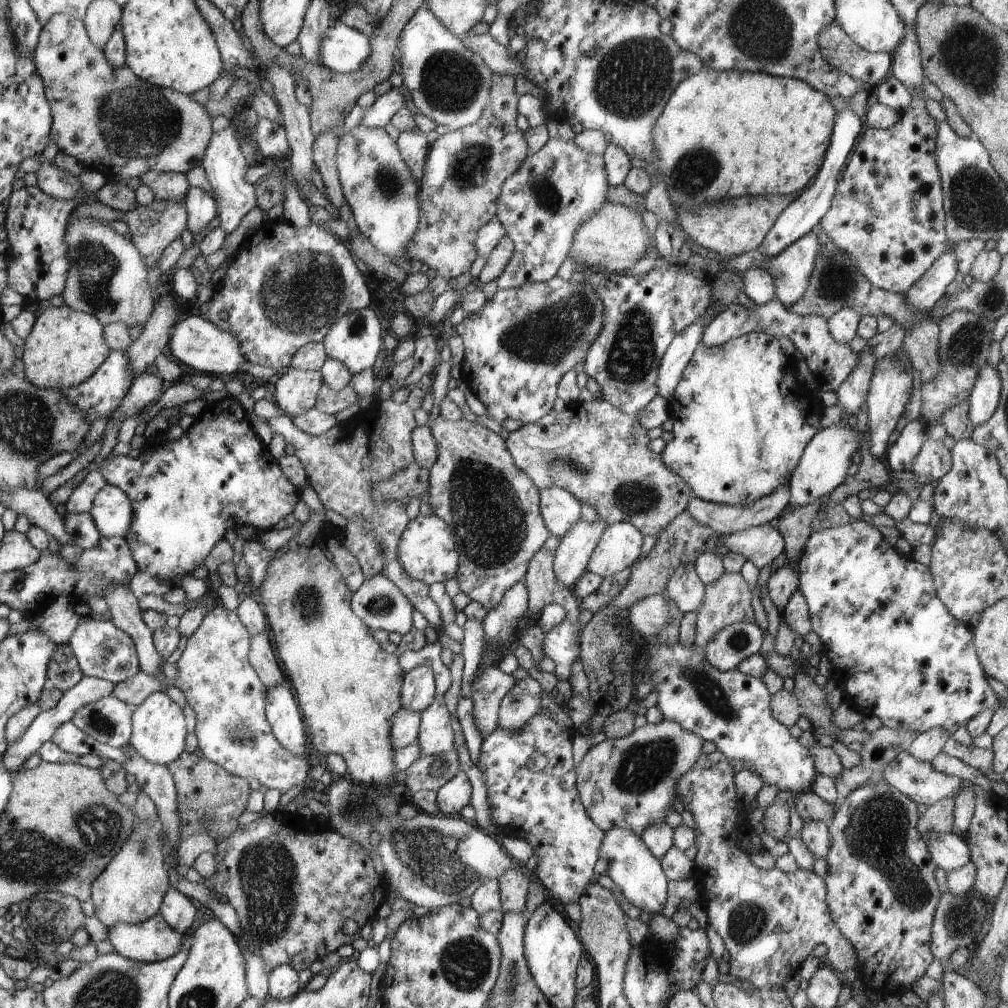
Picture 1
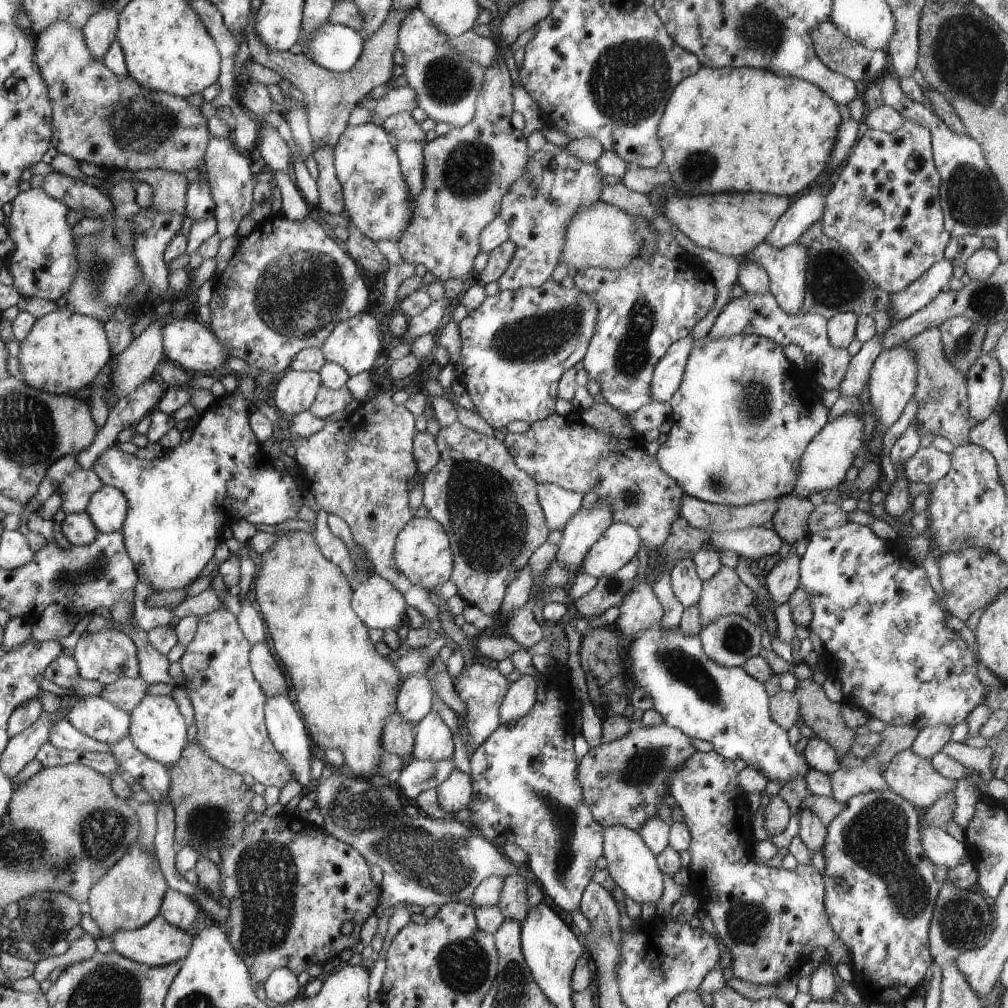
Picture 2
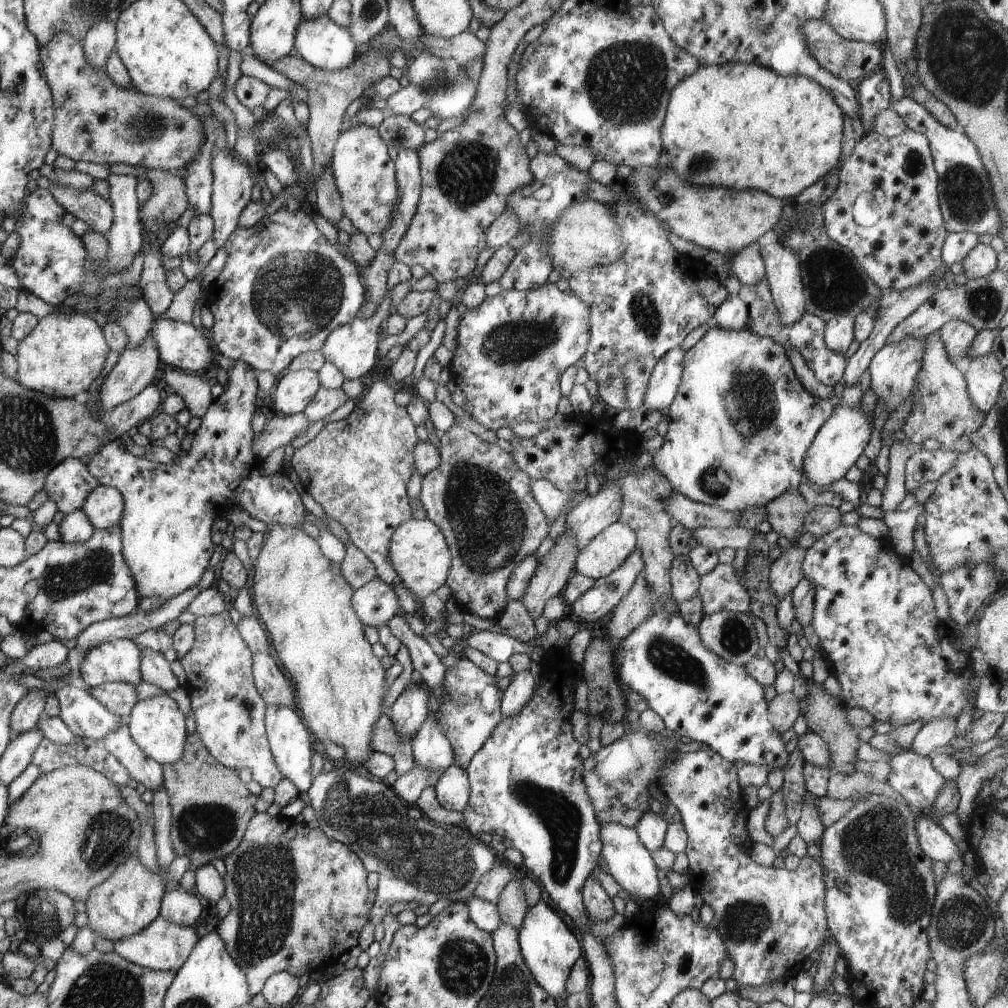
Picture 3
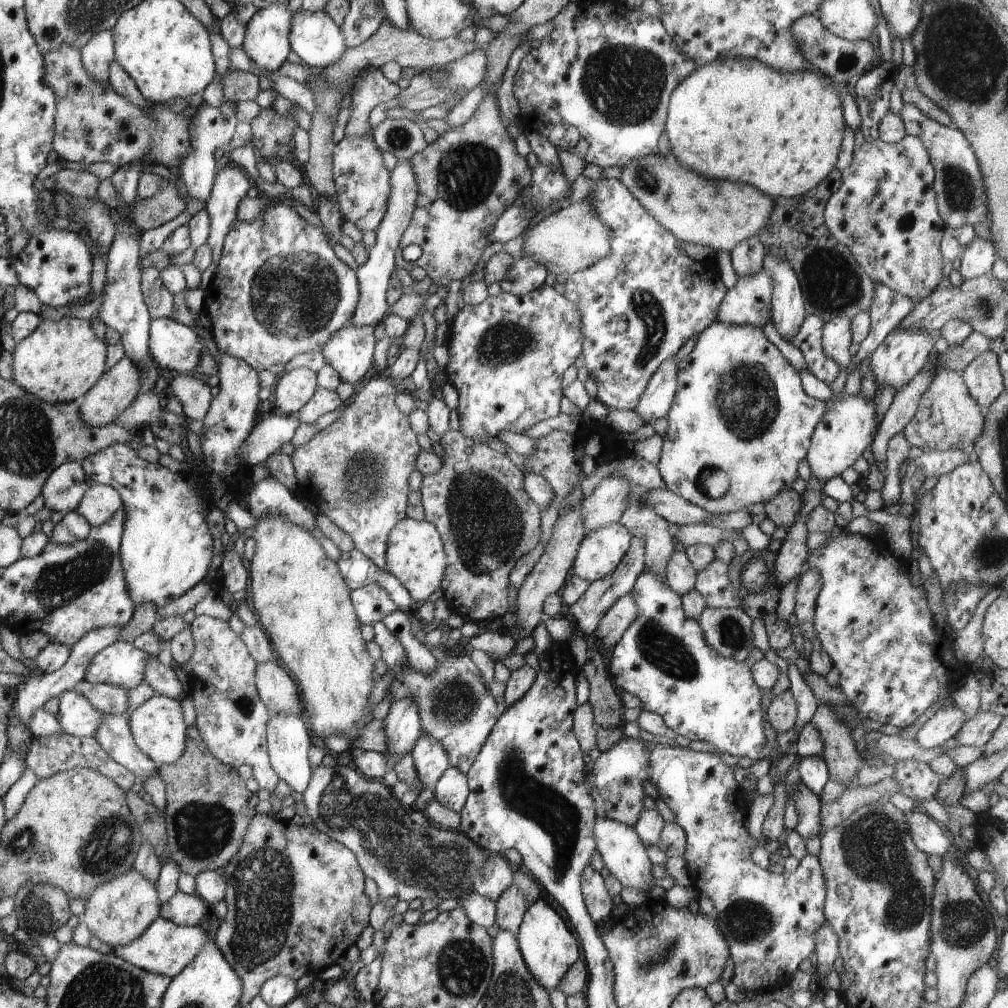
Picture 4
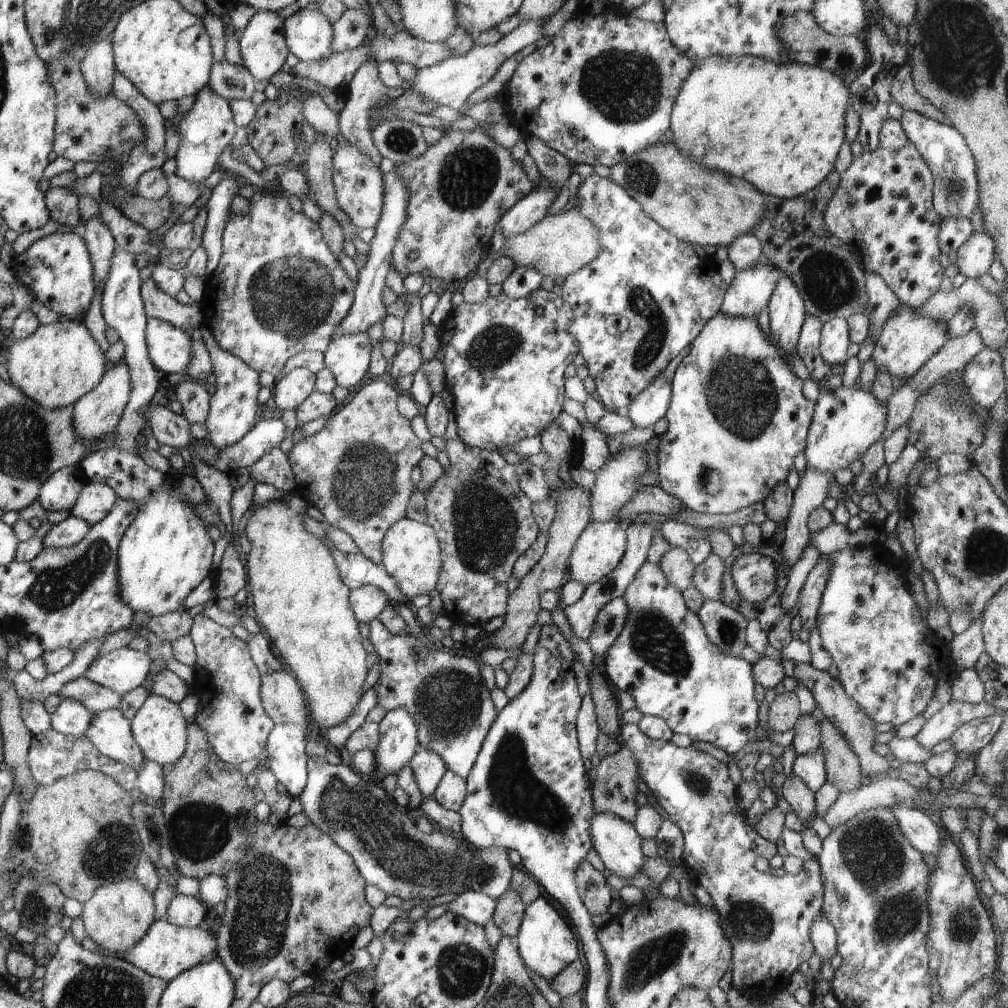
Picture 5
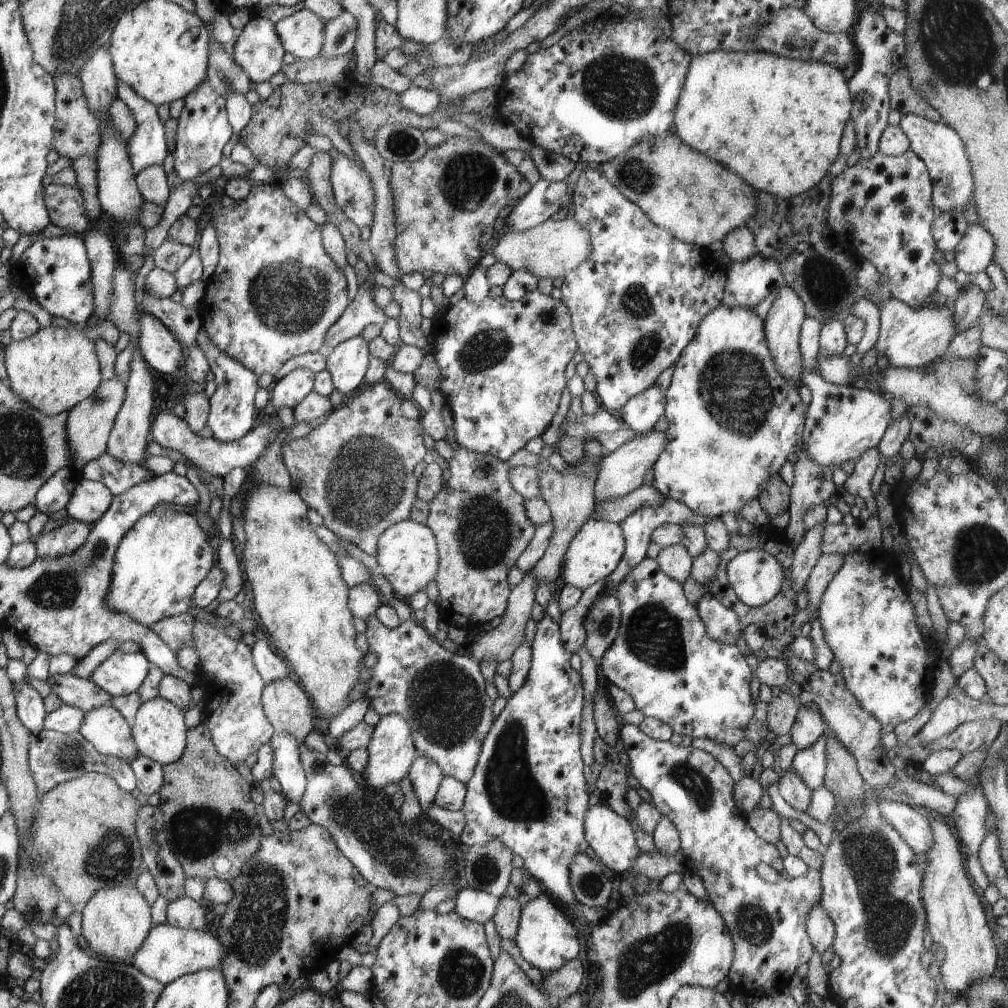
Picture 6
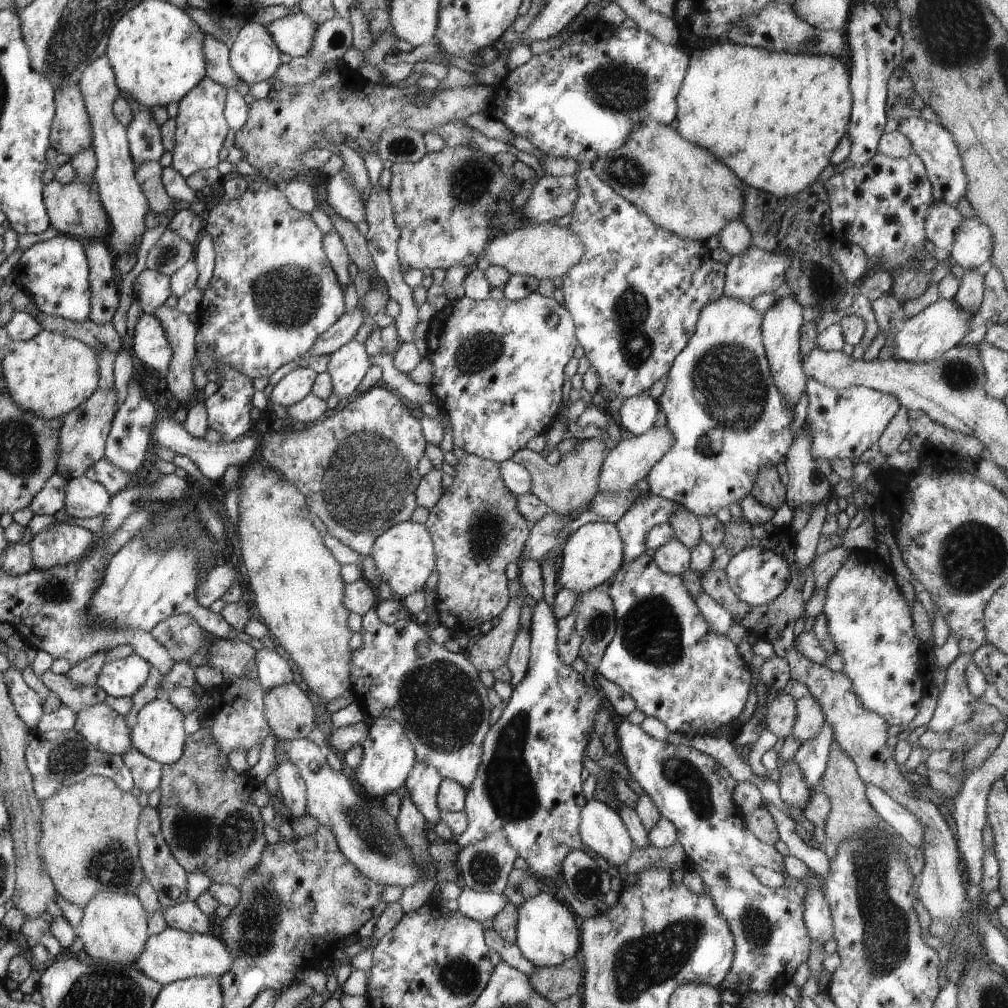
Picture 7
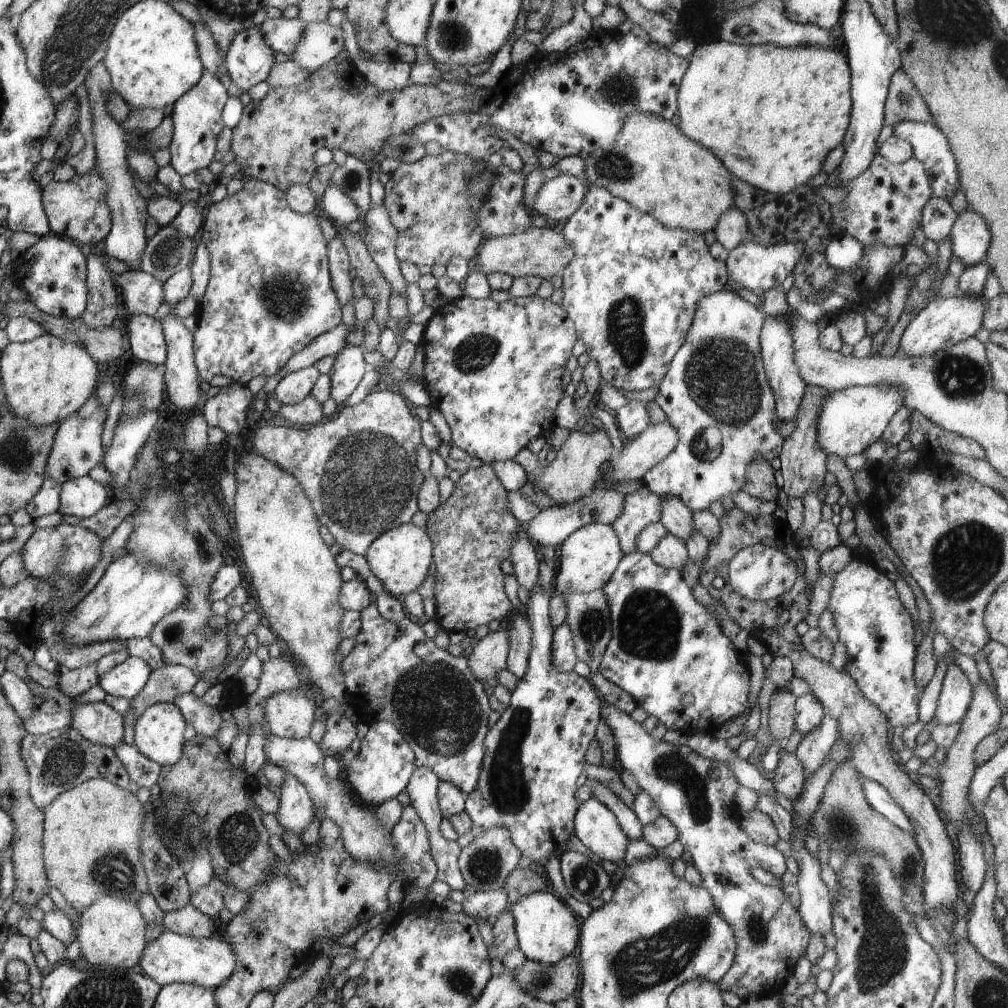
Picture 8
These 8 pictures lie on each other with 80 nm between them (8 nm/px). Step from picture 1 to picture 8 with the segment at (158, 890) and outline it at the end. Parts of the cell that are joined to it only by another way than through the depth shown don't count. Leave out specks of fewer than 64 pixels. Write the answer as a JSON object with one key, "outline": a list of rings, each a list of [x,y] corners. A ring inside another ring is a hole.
{"outline":[[[106,895],[90,905],[79,916],[76,939],[80,942],[80,954],[86,962],[120,969],[137,969],[145,952],[147,922],[134,901]]]}

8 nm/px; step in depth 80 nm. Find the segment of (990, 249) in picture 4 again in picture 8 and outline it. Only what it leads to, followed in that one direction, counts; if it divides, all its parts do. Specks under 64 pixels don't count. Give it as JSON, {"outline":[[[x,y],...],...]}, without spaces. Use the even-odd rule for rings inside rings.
{"outline":[[[967,208],[957,214],[948,239],[953,255],[969,267],[984,262],[990,246],[990,230],[976,211]]]}

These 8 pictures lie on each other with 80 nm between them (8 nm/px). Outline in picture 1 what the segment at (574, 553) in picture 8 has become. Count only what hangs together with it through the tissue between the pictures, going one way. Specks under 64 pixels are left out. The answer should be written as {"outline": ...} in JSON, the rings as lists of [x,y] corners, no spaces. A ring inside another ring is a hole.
{"outline":[[[620,521],[608,525],[592,551],[587,571],[604,578],[636,564],[643,540],[633,524]]]}

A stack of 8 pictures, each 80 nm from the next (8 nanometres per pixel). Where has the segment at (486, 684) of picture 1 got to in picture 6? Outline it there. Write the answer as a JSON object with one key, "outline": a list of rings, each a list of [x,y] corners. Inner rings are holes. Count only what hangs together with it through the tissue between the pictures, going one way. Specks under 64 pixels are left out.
{"outline":[[[375,614],[365,621],[367,627],[364,634],[368,641],[368,651],[377,656],[374,666],[365,666],[361,670],[361,683],[368,684],[364,698],[368,698],[370,708],[373,707],[380,716],[404,717],[412,729],[418,756],[433,760],[441,766],[445,777],[454,777],[466,784],[474,774],[482,741],[495,719],[492,715],[494,701],[485,691],[485,680],[480,672],[479,662],[442,647],[423,624],[414,618],[400,621],[393,629],[384,626]]]}

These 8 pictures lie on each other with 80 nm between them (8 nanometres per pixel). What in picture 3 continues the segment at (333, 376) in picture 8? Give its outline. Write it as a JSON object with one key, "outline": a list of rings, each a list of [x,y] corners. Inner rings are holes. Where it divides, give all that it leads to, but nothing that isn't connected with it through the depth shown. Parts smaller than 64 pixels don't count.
{"outline":[[[386,294],[384,302],[380,304],[380,308],[376,310],[376,314],[369,319],[363,319],[360,316],[352,319],[342,327],[338,327],[329,338],[325,340],[324,346],[321,348],[325,356],[326,362],[335,364],[345,376],[346,379],[362,378],[364,374],[368,374],[376,360],[378,360],[378,338],[380,338],[380,324],[387,320],[392,305],[390,294]]]}

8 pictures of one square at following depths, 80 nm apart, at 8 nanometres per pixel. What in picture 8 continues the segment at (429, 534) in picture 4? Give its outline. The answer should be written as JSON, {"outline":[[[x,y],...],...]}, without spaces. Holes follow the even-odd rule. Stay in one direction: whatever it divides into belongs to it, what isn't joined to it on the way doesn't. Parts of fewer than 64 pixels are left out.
{"outline":[[[406,523],[380,535],[365,554],[372,574],[382,583],[382,588],[395,597],[416,591],[424,582],[433,560],[433,544],[423,527]]]}

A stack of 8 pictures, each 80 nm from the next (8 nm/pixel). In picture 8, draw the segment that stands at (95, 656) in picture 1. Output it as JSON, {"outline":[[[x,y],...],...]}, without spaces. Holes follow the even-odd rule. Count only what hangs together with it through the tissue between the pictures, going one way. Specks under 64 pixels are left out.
{"outline":[[[129,656],[100,677],[98,683],[108,695],[131,700],[145,688],[151,674],[152,666],[147,661]]]}

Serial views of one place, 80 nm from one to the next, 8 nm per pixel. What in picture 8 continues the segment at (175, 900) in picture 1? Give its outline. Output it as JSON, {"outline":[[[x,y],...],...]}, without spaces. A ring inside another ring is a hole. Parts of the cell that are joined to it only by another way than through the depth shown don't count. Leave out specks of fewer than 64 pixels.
{"outline":[[[190,902],[177,911],[164,913],[162,924],[168,931],[198,939],[212,937],[214,931],[212,918],[196,910]]]}

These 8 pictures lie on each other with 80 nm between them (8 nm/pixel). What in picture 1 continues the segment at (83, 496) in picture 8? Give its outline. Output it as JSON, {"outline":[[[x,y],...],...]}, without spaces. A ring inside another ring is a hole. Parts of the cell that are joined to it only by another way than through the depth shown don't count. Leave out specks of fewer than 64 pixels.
{"outline":[[[107,484],[96,493],[89,513],[102,537],[126,538],[133,523],[132,501],[114,485]]]}

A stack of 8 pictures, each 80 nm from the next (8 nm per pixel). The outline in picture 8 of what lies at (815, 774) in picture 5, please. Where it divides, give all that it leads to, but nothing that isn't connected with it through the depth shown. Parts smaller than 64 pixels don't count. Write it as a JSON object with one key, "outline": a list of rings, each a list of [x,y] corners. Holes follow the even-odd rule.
{"outline":[[[826,713],[821,723],[807,735],[803,736],[803,739],[798,743],[795,753],[797,759],[804,765],[805,773],[813,775],[823,765],[826,755],[831,751],[831,748],[835,745],[835,742],[841,737],[838,721],[830,714]]]}

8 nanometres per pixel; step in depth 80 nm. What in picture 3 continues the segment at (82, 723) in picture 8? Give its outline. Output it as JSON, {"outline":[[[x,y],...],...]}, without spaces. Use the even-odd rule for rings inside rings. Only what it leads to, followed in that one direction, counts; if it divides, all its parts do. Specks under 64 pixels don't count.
{"outline":[[[127,723],[109,732],[103,739],[106,750],[113,754],[122,766],[138,781],[142,789],[154,790],[164,782],[164,766],[146,756],[134,742]]]}

